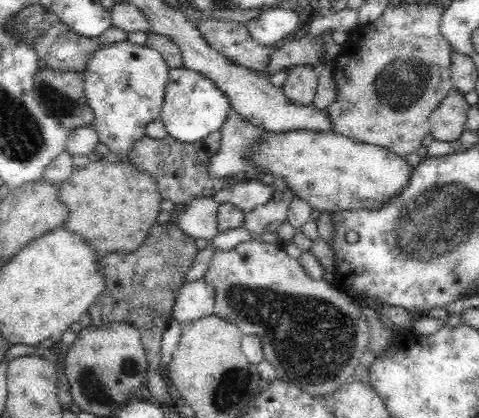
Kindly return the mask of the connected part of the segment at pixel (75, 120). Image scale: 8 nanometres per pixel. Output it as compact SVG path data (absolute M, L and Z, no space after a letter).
M40 68L33 78L33 94L40 107L50 116L56 118L60 125L68 132L92 126L94 123L94 112L88 105L84 93L84 75L82 71L54 73L52 70Z

